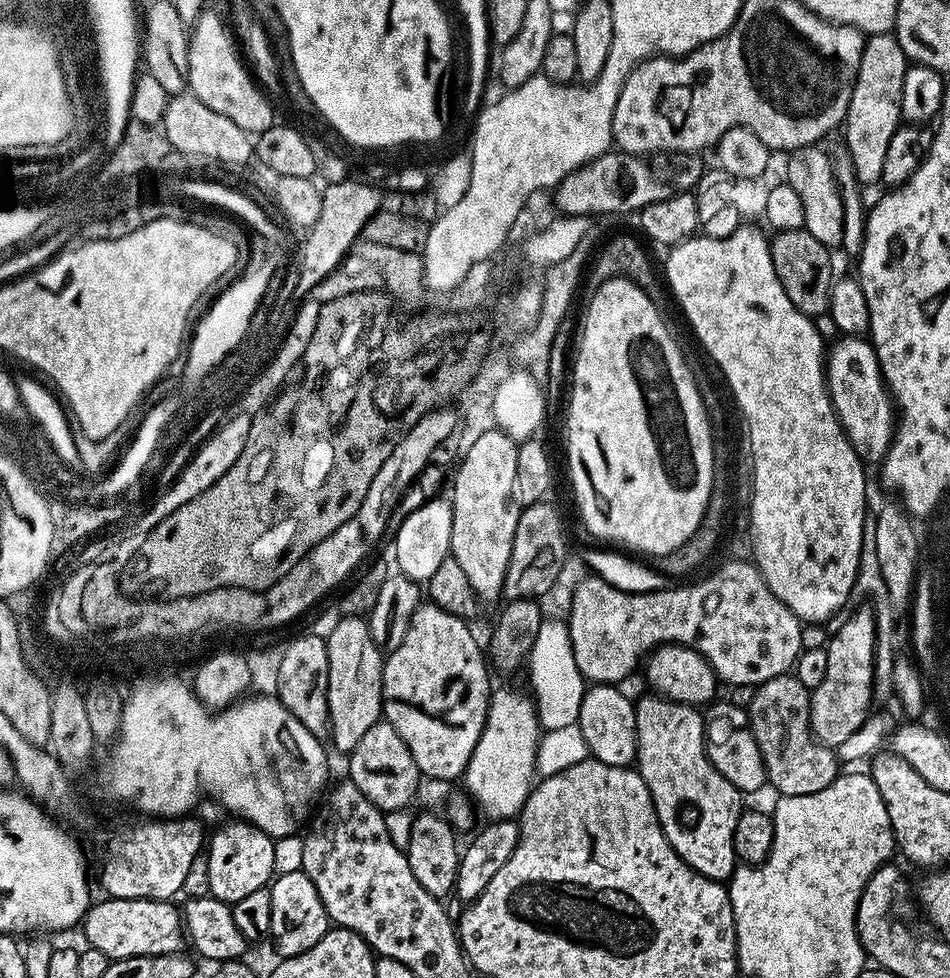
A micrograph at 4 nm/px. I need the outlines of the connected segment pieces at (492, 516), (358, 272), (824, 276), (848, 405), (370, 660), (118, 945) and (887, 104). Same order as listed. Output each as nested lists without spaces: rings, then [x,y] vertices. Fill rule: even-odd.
[[[495,426],[477,431],[467,445],[456,481],[452,484],[452,551],[450,555],[462,566],[470,586],[481,601],[499,597],[504,590],[506,570],[510,566],[510,550],[514,546],[514,530],[522,508],[512,499],[514,474],[518,466],[518,444]]]
[[[363,238],[353,244],[344,261],[322,281],[323,287],[344,292],[370,292],[383,290],[397,305],[416,308],[424,300],[426,283],[424,262],[419,252],[398,250],[398,246],[382,246]],[[400,303],[400,304],[399,304]]]
[[[804,227],[771,233],[770,258],[774,262],[774,274],[778,274],[778,282],[782,290],[786,290],[786,298],[790,298],[802,314],[819,318],[827,313],[834,279],[832,256],[830,249],[822,246],[822,242],[818,242],[818,238]]]
[[[844,336],[833,348],[831,345],[826,352],[826,379],[836,417],[839,418],[841,426],[844,427],[850,446],[854,446],[858,458],[863,460],[865,465],[879,465],[888,453],[888,447],[892,445],[894,401],[884,383],[884,375],[880,373],[880,363],[871,343],[858,336]]]
[[[345,616],[337,619],[332,632],[325,637],[328,664],[328,709],[330,710],[330,741],[343,754],[350,754],[358,742],[362,742],[362,734],[370,730],[370,726],[381,723],[384,707],[384,654],[370,638],[367,619],[359,616]]]
[[[104,898],[101,904],[93,903],[84,915],[82,929],[87,943],[93,948],[102,950],[109,961],[122,958],[138,958],[139,956],[161,956],[162,954],[174,954],[183,949],[186,944],[186,925],[182,919],[179,907],[175,908],[172,900],[139,900],[138,898]]]
[[[895,35],[868,36],[865,39],[854,94],[842,125],[842,143],[848,147],[854,162],[854,174],[861,185],[875,185],[879,181],[890,138],[894,138],[897,128],[901,127],[902,82],[909,66],[910,61]]]

